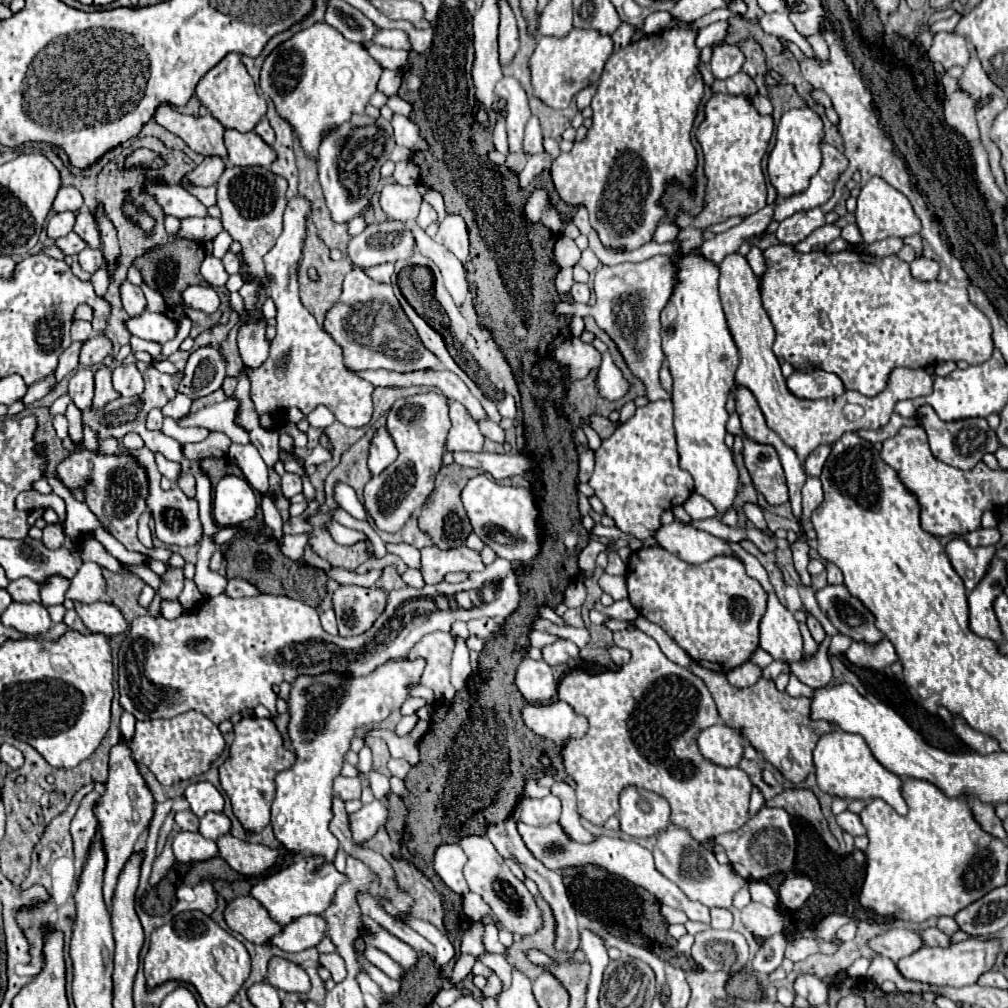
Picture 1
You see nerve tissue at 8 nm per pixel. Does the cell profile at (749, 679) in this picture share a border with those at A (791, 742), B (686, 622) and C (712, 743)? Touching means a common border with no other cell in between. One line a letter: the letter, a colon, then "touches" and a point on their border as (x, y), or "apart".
A: touches (741, 687)
B: touches (737, 666)
C: apart

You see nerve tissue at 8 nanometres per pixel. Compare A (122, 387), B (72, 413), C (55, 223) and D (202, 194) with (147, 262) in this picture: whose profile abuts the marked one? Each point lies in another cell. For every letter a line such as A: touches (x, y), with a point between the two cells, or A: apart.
A: apart
B: apart
C: apart
D: apart

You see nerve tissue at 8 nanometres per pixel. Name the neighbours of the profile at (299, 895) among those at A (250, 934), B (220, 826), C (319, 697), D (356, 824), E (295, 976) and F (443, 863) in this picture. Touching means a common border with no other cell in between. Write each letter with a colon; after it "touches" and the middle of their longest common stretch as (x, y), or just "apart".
A: touches (266, 910)
B: apart
C: touches (315, 856)
D: apart
E: apart
F: apart

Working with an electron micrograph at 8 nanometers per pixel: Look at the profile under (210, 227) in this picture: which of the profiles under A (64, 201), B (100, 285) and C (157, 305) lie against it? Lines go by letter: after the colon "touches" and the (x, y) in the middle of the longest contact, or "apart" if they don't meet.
A: apart
B: apart
C: apart

